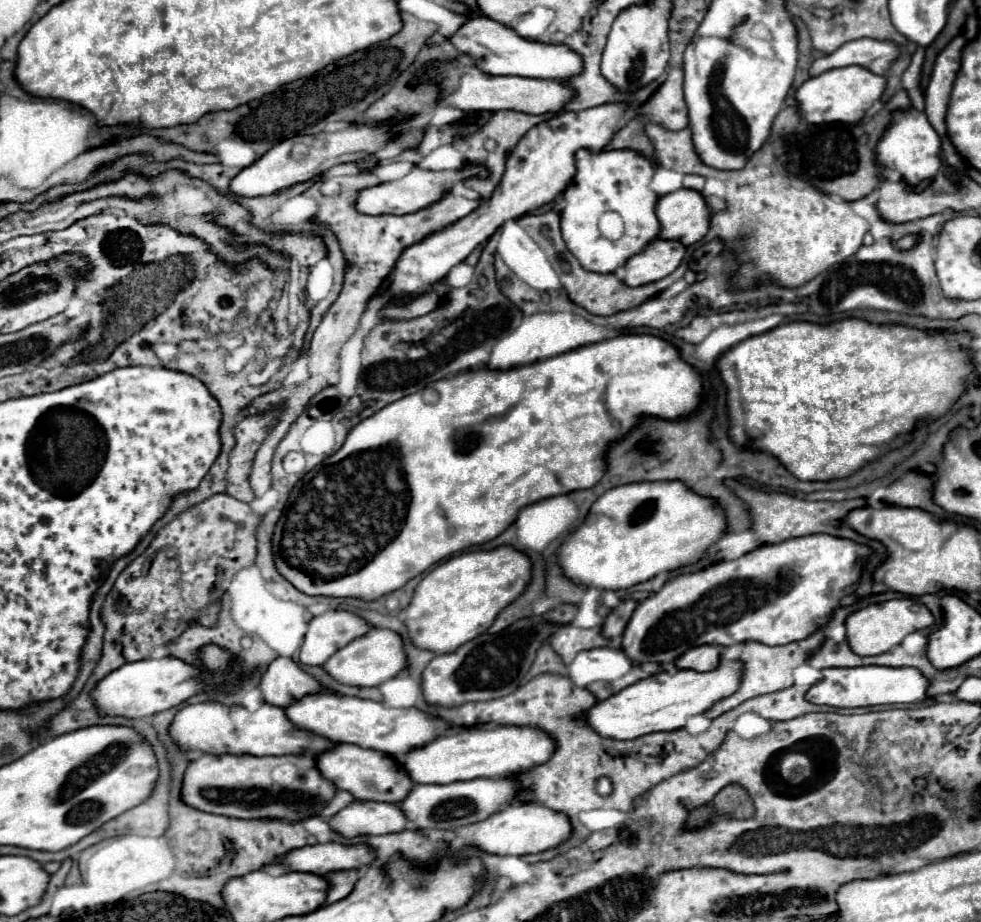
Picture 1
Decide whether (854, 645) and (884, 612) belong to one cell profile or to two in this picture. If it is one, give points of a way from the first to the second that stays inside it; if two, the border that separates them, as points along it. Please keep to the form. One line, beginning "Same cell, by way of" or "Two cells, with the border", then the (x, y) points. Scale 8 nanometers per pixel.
Same cell, by way of (867, 629)

